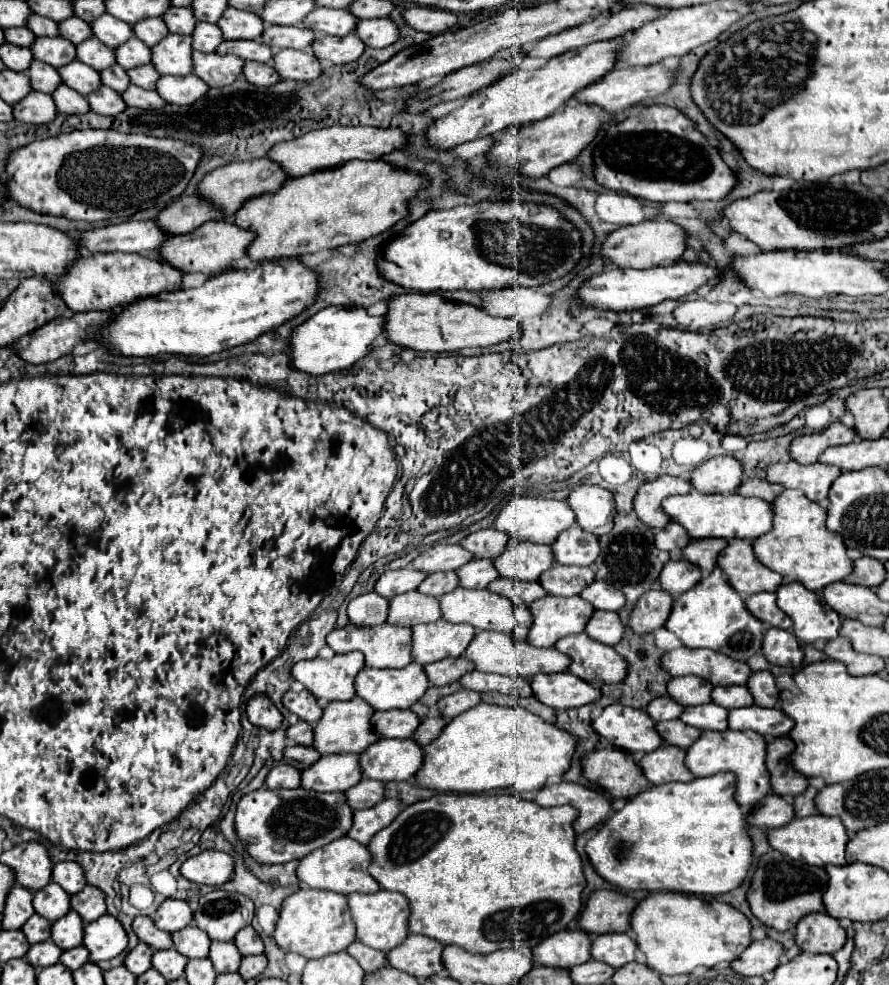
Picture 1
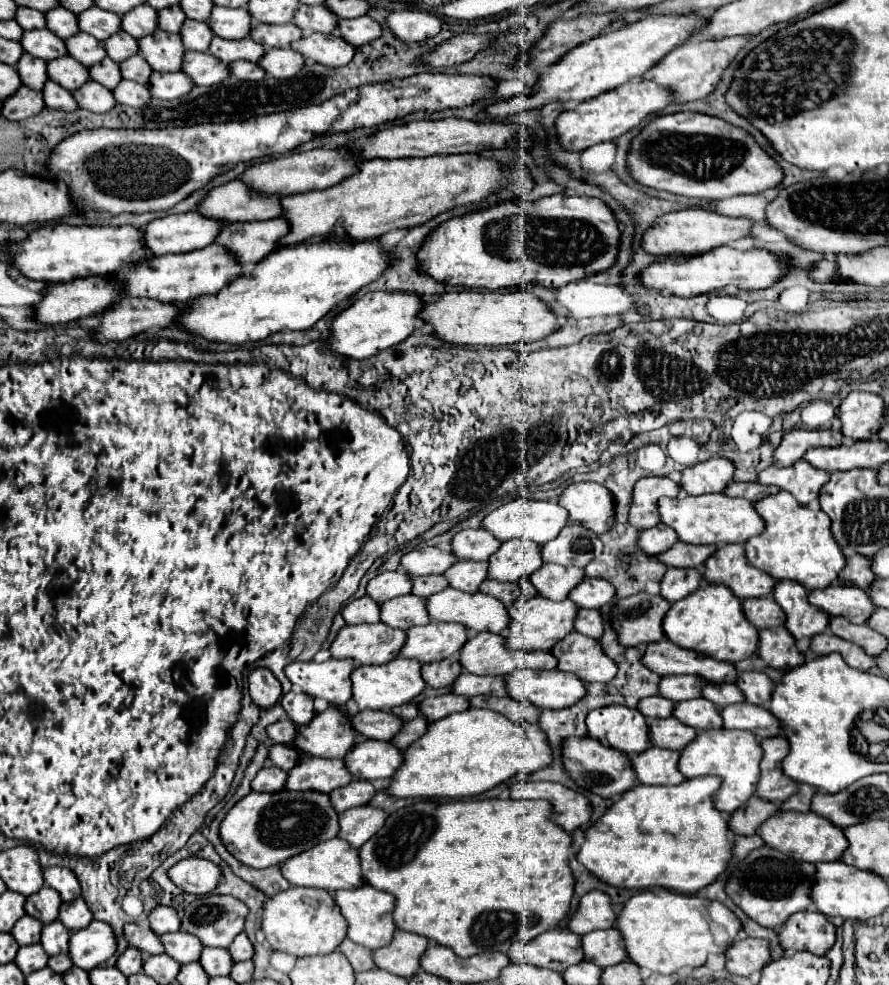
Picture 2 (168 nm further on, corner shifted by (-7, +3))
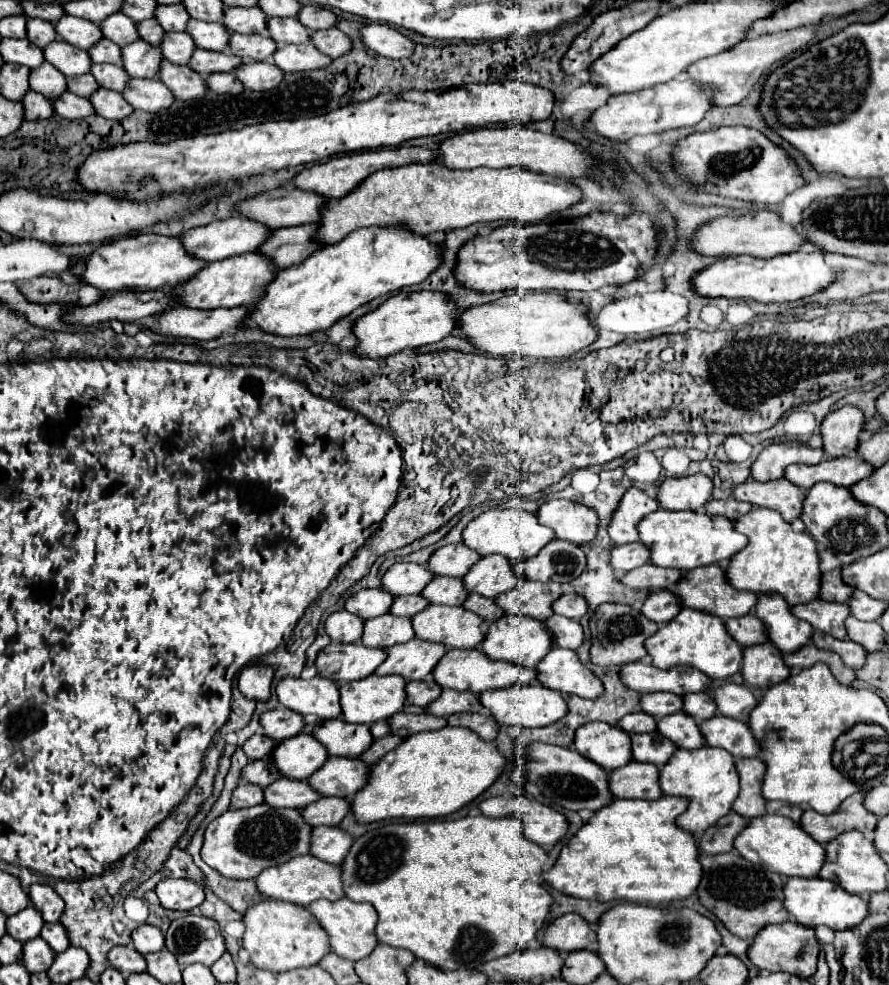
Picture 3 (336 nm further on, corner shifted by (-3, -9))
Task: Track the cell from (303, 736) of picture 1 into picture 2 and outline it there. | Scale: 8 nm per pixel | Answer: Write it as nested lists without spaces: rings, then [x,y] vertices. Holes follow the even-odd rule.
[[[282,719],[276,721],[272,725],[268,725],[268,735],[272,739],[272,743],[284,743],[284,745],[292,745],[296,739],[296,727],[290,719]]]

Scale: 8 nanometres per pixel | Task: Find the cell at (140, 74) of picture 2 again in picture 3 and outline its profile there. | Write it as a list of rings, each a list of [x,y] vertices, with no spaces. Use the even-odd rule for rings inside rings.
[[[94,63],[90,67],[90,73],[94,75],[100,87],[112,89],[112,91],[122,91],[122,85],[126,85],[126,81],[130,79],[126,77],[126,71],[122,69],[122,65],[110,65],[110,63],[100,63],[100,65]]]

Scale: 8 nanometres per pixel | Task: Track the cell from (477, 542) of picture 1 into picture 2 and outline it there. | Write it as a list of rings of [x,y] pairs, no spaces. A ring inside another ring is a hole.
[[[484,527],[480,529],[462,529],[452,539],[452,553],[458,561],[474,559],[474,561],[488,561],[488,557],[500,547],[502,543]]]

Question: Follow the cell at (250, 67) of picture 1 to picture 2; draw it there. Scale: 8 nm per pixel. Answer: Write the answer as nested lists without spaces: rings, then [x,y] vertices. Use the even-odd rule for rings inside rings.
[[[236,61],[230,65],[230,73],[236,75],[238,79],[244,81],[262,81],[266,77],[264,69],[260,69],[258,63],[250,63],[250,61]]]

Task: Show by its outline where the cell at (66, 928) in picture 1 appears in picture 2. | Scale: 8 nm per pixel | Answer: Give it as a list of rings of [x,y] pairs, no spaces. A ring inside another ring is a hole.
[[[56,919],[48,925],[44,925],[40,943],[42,943],[42,947],[46,949],[48,955],[66,953],[68,945],[70,945],[70,935],[72,935],[72,931],[60,919]]]

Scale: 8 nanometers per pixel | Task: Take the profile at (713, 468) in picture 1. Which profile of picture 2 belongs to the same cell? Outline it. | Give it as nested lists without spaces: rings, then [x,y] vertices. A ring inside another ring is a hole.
[[[712,457],[682,471],[682,489],[690,495],[722,493],[734,477],[734,463],[728,457]]]

